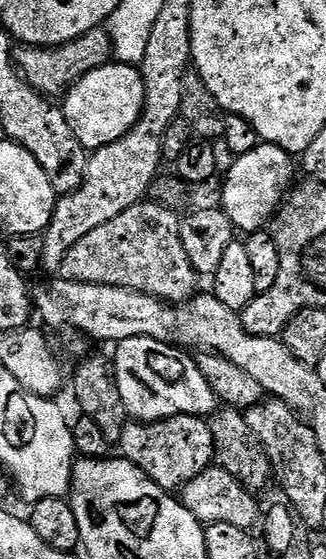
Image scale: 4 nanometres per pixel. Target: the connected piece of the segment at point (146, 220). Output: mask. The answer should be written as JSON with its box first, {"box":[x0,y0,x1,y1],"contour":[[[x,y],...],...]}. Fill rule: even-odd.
{"box":[60,200,200,303],"contour":[[[153,200],[128,207],[116,219],[100,223],[96,231],[88,231],[68,255],[60,270],[61,280],[88,283],[89,285],[120,286],[146,293],[167,303],[185,303],[195,296],[194,288],[200,278],[188,263],[184,243],[180,243],[182,222],[173,208]]]}

